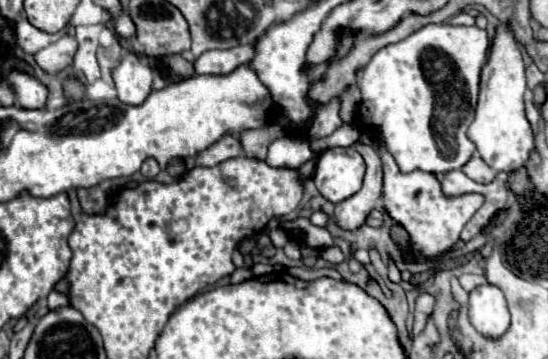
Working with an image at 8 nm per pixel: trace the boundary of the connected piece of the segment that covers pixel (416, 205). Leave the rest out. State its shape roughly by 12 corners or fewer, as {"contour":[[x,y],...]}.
{"contour":[[378,137],[384,207],[420,257],[438,257],[480,209],[476,193],[444,197],[436,175],[404,175]]}

